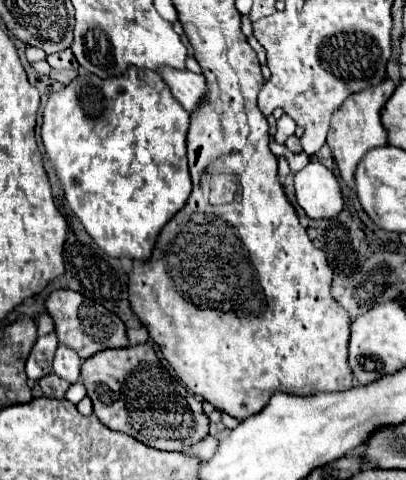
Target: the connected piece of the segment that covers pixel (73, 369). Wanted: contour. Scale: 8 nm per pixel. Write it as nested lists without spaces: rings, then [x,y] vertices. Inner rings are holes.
[[[59,344],[57,352],[55,352],[55,360],[53,360],[53,372],[67,380],[69,384],[75,384],[81,376],[81,358],[77,356],[75,350],[67,348],[65,344]]]

